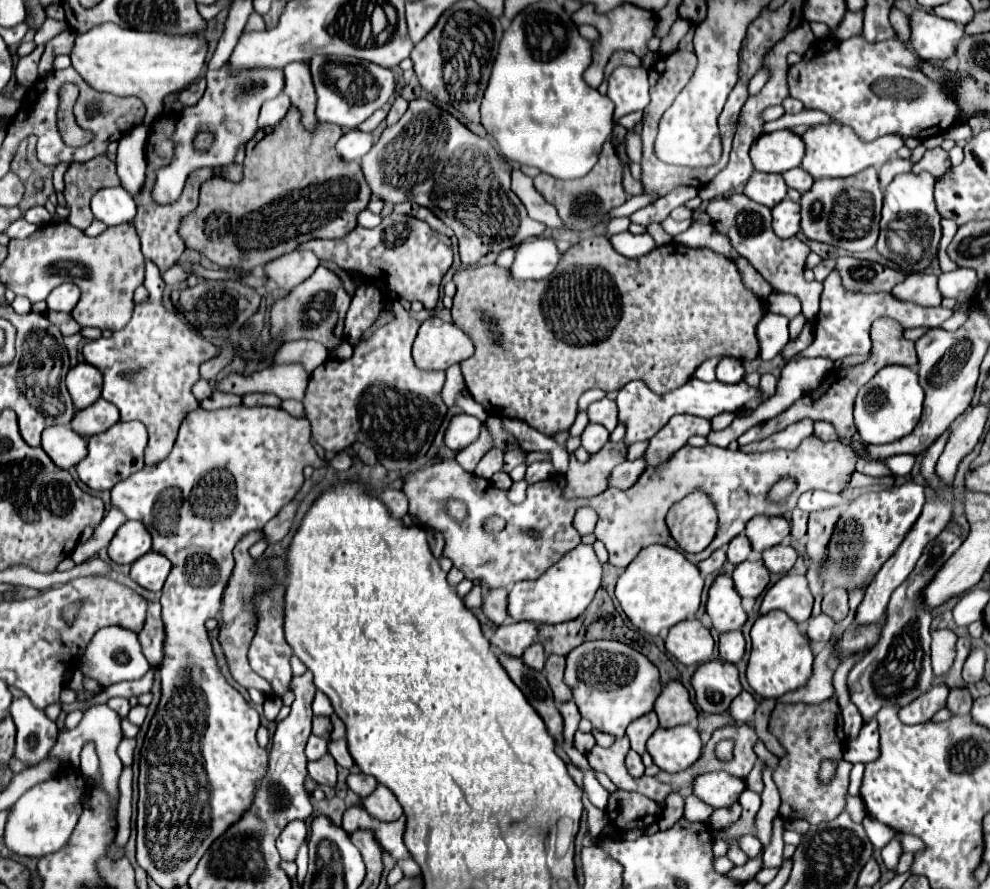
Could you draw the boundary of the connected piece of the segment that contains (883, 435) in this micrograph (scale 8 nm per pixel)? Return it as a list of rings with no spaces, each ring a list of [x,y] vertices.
[[[888,365],[880,369],[858,393],[854,405],[854,421],[860,433],[860,439],[866,445],[884,445],[892,443],[916,427],[922,413],[924,389],[920,387],[916,369],[904,365]]]

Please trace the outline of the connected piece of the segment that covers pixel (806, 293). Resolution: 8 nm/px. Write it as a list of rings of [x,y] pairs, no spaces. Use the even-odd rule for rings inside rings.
[[[734,193],[728,197],[720,197],[720,199],[712,199],[706,205],[706,213],[712,219],[712,223],[730,237],[732,247],[750,261],[750,265],[774,287],[774,291],[780,293],[790,293],[794,297],[800,299],[802,303],[802,315],[812,321],[818,313],[818,301],[820,301],[820,293],[822,293],[822,283],[816,280],[806,281],[802,271],[804,271],[804,263],[806,257],[810,253],[808,245],[802,243],[798,237],[790,237],[790,239],[780,239],[774,231],[772,231],[772,213],[768,207],[754,203],[752,199],[748,199],[744,193]]]

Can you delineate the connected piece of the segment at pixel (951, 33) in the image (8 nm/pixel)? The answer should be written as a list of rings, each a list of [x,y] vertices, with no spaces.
[[[918,9],[910,17],[912,47],[926,61],[950,63],[956,57],[956,47],[964,37],[964,25],[940,19],[932,11]]]

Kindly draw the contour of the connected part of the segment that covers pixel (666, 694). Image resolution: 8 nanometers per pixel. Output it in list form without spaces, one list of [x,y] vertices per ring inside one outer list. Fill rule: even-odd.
[[[670,681],[664,685],[660,697],[656,699],[654,711],[660,719],[660,727],[676,727],[696,719],[696,709],[690,701],[688,689],[680,681]]]

